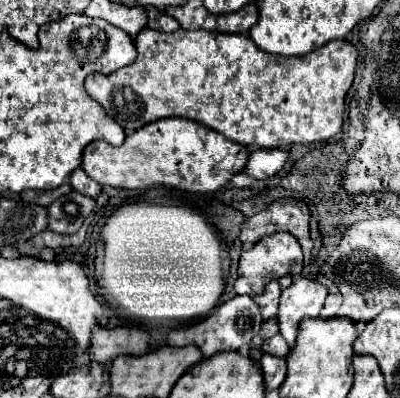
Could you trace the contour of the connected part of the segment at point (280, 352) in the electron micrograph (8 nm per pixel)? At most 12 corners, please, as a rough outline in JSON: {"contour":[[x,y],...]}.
{"contour":[[275,334],[263,342],[263,352],[285,358],[289,346]]}

